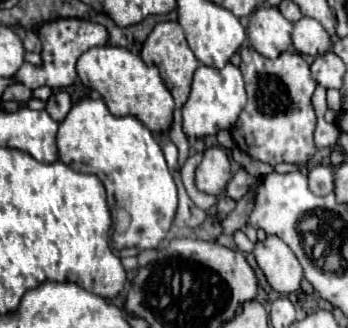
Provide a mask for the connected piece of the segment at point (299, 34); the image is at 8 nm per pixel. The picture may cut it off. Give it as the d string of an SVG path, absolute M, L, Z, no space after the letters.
M300 18L298 22L294 22L292 46L300 54L318 56L318 54L324 54L328 50L330 36L324 32L324 28L316 20Z

